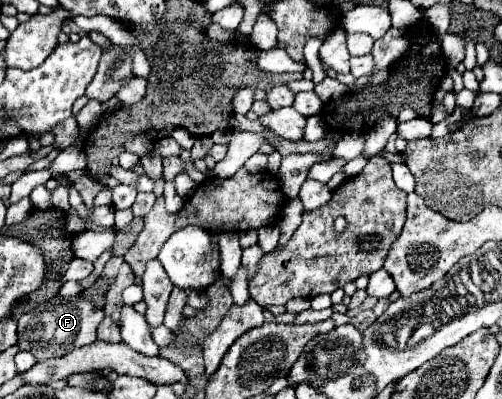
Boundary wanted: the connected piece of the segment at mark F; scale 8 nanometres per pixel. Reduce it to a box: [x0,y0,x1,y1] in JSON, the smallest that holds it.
[18,297,104,361]

